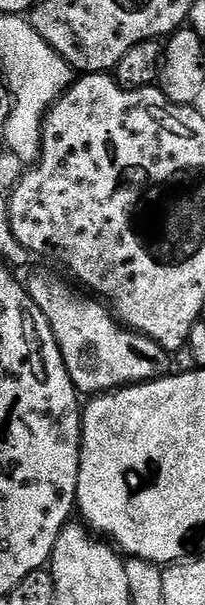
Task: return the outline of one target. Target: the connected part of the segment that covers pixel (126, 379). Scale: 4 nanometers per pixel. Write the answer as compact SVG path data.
M37 271L27 279L27 290L31 301L43 309L43 317L47 317L61 350L63 365L67 365L67 373L82 396L92 397L116 391L118 387L130 387L132 383L162 379L170 374L170 352L146 335L130 331L118 322L104 302L69 283L64 283L49 271Z

